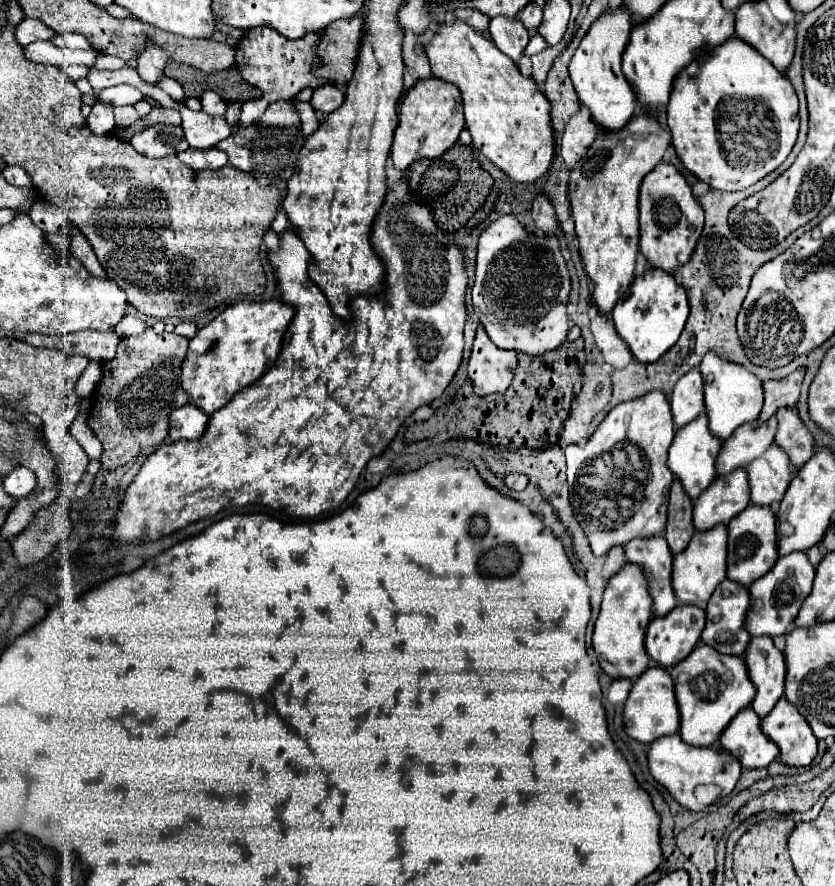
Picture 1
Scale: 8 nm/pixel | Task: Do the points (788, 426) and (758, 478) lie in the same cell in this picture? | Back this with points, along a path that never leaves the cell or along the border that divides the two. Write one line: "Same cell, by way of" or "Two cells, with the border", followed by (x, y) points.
Two cells, with the border (775, 441), (788, 454), (792, 467), (795, 470)

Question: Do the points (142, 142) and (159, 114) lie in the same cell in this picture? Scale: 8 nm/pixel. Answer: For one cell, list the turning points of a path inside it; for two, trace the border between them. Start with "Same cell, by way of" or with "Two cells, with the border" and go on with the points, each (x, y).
Two cells, with the border (150, 125), (166, 124), (181, 127)

